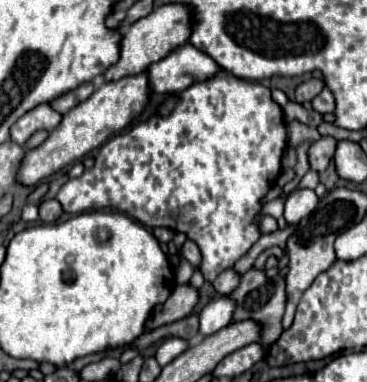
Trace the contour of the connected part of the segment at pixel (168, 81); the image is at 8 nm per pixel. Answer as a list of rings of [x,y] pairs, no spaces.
[[[185,44],[161,62],[149,66],[149,84],[153,92],[183,92],[195,82],[203,82],[221,72],[221,66],[205,52]]]

